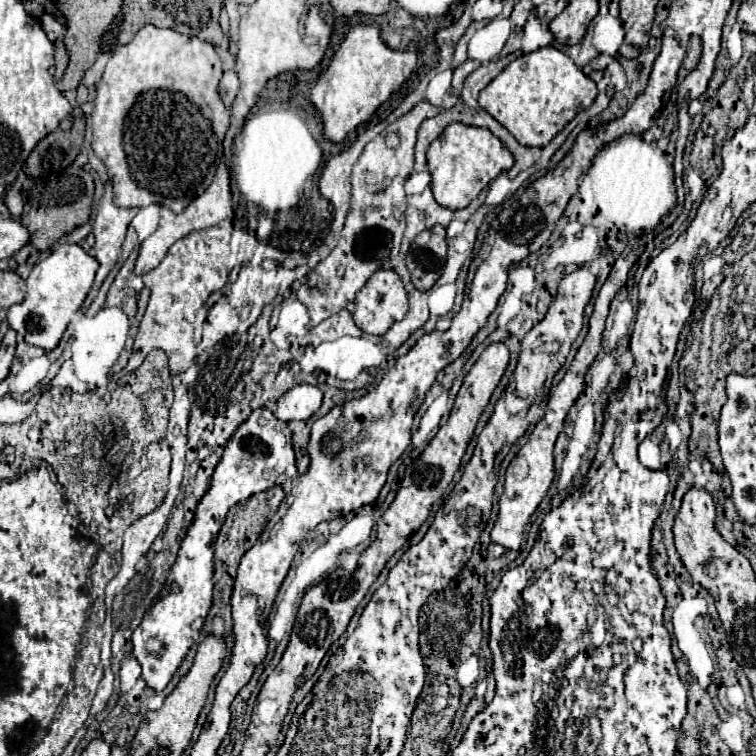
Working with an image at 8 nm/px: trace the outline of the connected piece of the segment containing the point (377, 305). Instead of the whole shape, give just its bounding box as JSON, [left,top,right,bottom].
[353,268,409,334]

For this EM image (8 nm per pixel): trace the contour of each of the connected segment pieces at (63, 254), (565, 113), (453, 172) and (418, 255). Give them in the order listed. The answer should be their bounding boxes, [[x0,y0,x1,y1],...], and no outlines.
[[7,244,97,350],[479,46,595,148],[427,122,513,210],[405,226,447,290]]

